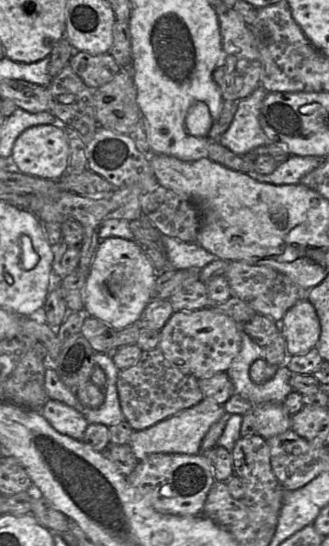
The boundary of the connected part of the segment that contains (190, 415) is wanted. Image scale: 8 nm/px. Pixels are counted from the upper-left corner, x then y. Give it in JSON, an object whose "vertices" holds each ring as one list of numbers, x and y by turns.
{"vertices":[[204,398,195,406,180,411,149,428,134,431,131,435,129,445,139,461,155,453,196,455,202,453,201,443,210,427,225,414,226,411,223,405,218,404,213,399]]}

